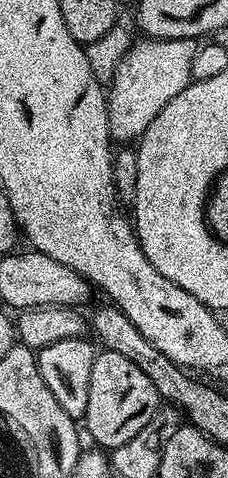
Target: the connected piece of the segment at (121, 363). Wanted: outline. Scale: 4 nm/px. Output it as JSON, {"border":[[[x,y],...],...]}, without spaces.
{"border":[[[101,350],[94,361],[94,369],[90,369],[90,401],[86,401],[86,413],[83,426],[88,426],[97,448],[111,449],[118,445],[126,445],[134,433],[142,430],[155,417],[162,406],[158,389],[154,389],[154,381],[129,361],[122,353]]]}

